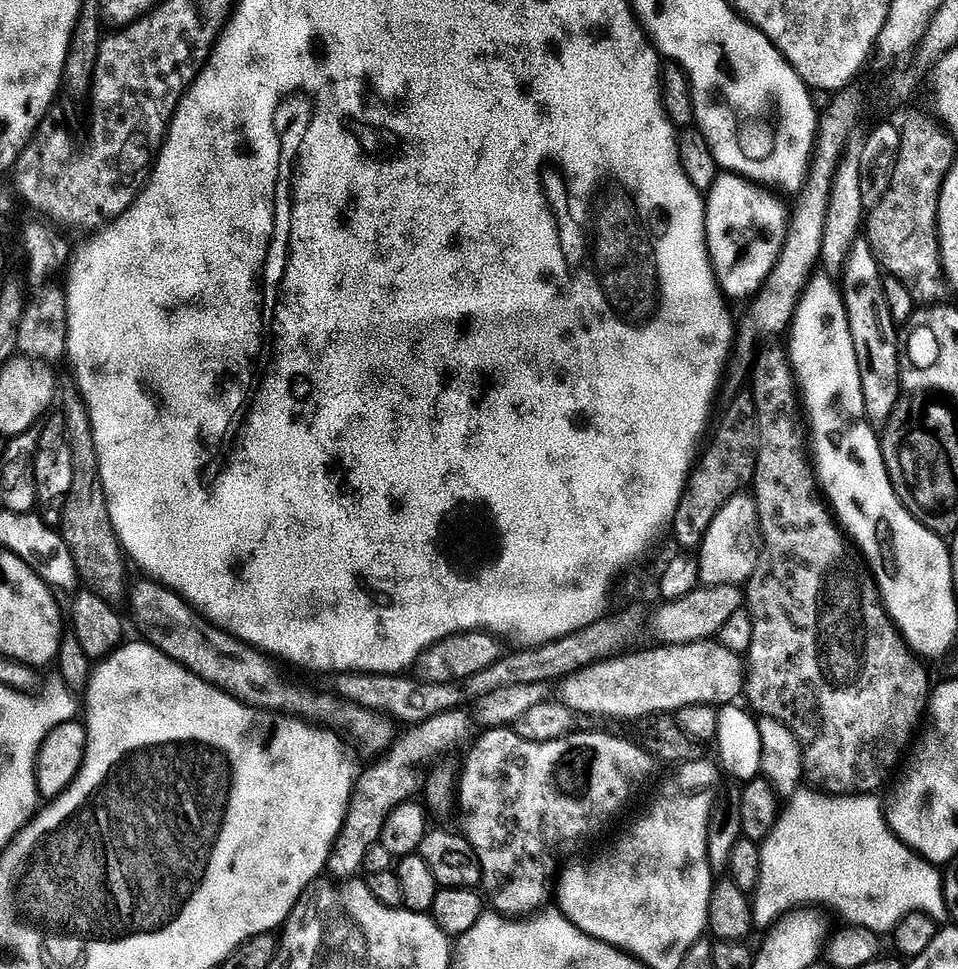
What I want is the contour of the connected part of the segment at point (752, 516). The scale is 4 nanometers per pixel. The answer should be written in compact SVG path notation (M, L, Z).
M748 494L735 496L718 512L718 518L710 522L710 530L706 530L704 541L700 543L698 549L700 584L708 588L722 586L735 588L747 585L758 566L759 557L760 523L756 501Z

